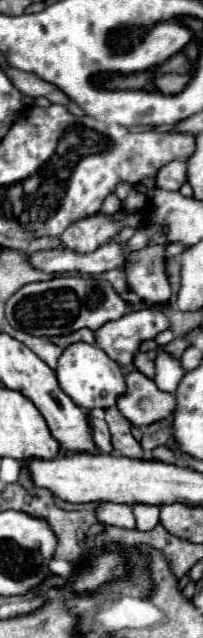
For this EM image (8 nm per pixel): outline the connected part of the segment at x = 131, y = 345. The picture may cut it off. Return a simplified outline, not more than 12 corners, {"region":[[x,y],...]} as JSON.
{"region":[[141,309],[95,331],[97,345],[121,367],[141,341],[169,327],[163,311]]}

